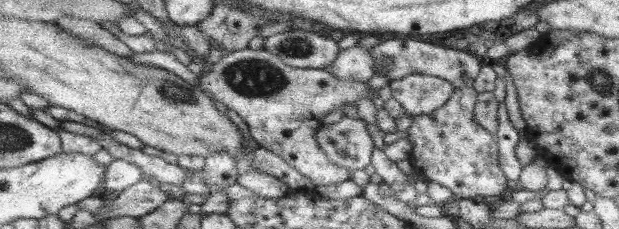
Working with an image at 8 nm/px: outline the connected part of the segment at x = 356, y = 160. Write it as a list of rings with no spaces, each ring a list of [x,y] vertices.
[[[345,116],[335,124],[324,124],[317,133],[321,148],[339,166],[364,170],[373,165],[376,143],[362,118]]]

